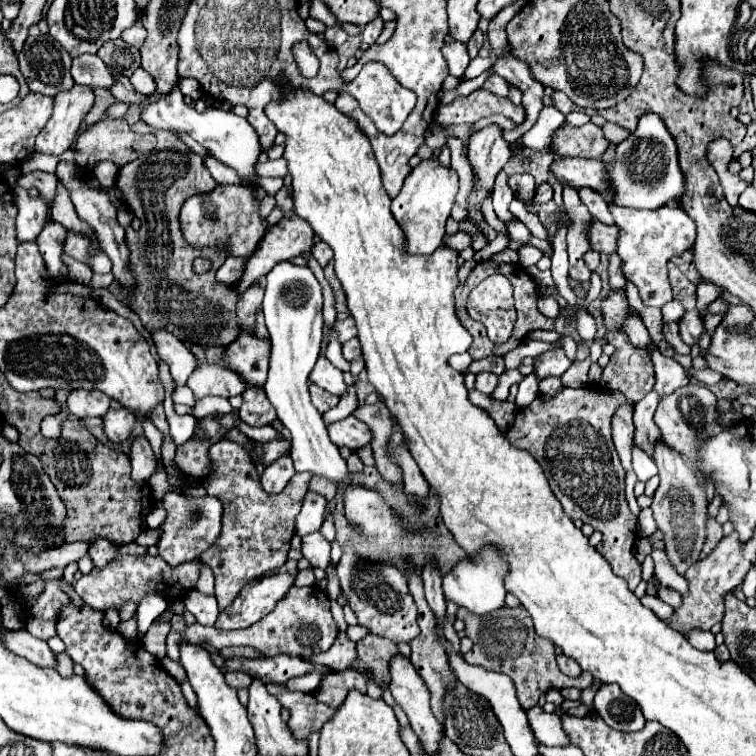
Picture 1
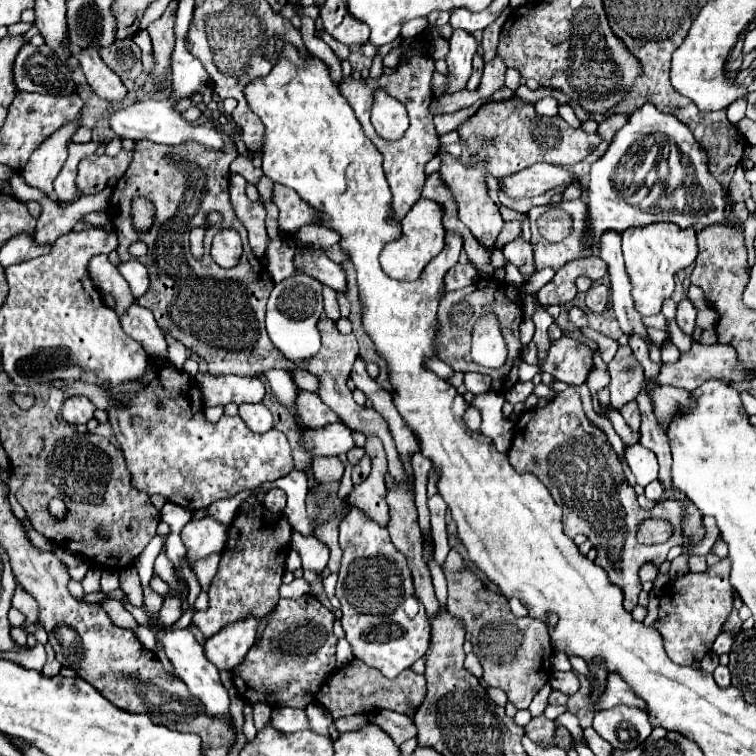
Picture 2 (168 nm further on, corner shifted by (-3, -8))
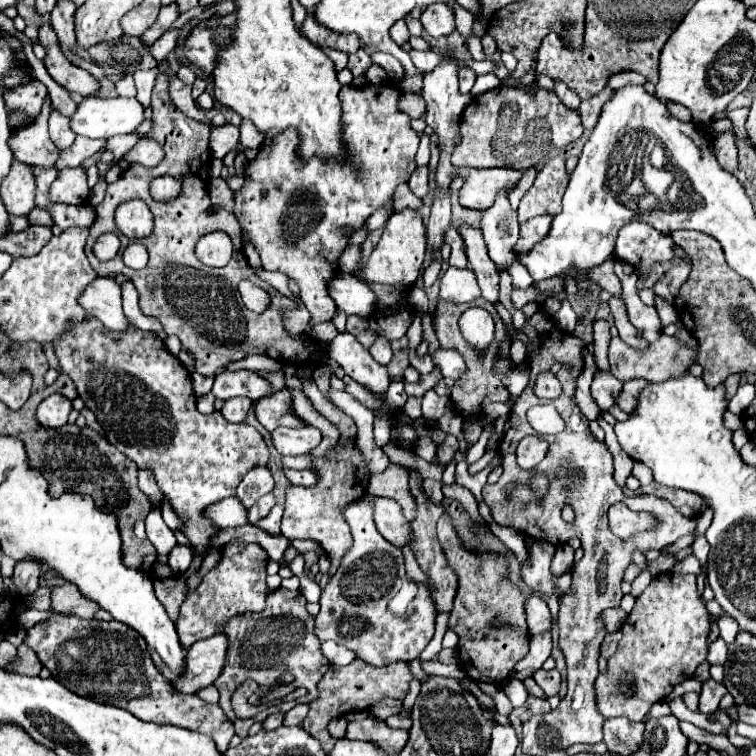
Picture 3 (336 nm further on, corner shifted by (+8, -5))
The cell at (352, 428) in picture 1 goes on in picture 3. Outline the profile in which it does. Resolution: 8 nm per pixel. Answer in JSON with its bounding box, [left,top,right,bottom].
[272,426,322,456]

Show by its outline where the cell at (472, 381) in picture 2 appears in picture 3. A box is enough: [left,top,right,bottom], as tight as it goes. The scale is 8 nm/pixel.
[432,348,466,380]

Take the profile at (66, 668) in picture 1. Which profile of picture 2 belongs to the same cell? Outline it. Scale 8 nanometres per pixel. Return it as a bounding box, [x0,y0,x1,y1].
[43,643,61,675]

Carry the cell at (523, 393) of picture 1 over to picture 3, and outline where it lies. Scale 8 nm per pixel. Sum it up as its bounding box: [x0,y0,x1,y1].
[480,192,532,288]

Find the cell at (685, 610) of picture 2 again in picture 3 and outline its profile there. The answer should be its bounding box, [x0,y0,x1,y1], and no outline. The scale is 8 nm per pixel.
[596,572,708,722]

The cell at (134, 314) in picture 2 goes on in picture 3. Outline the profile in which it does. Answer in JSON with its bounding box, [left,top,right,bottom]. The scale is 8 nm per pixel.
[80,278,128,330]

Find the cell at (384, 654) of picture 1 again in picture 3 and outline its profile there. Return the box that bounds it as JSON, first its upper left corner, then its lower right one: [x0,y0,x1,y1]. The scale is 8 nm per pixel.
[302,660,414,754]

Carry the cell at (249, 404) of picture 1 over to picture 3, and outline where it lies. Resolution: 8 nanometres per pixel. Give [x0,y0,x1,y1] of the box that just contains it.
[220,396,252,422]

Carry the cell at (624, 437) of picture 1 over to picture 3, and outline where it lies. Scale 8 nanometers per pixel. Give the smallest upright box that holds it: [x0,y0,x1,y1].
[608,334,694,382]

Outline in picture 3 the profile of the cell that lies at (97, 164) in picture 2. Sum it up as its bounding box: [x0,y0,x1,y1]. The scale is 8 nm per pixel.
[50,168,90,206]

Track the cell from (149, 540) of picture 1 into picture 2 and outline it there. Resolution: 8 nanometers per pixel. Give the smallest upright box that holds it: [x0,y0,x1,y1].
[181,519,227,567]

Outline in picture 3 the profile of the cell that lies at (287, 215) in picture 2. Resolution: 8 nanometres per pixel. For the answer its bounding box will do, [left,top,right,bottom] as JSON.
[234,84,418,336]

